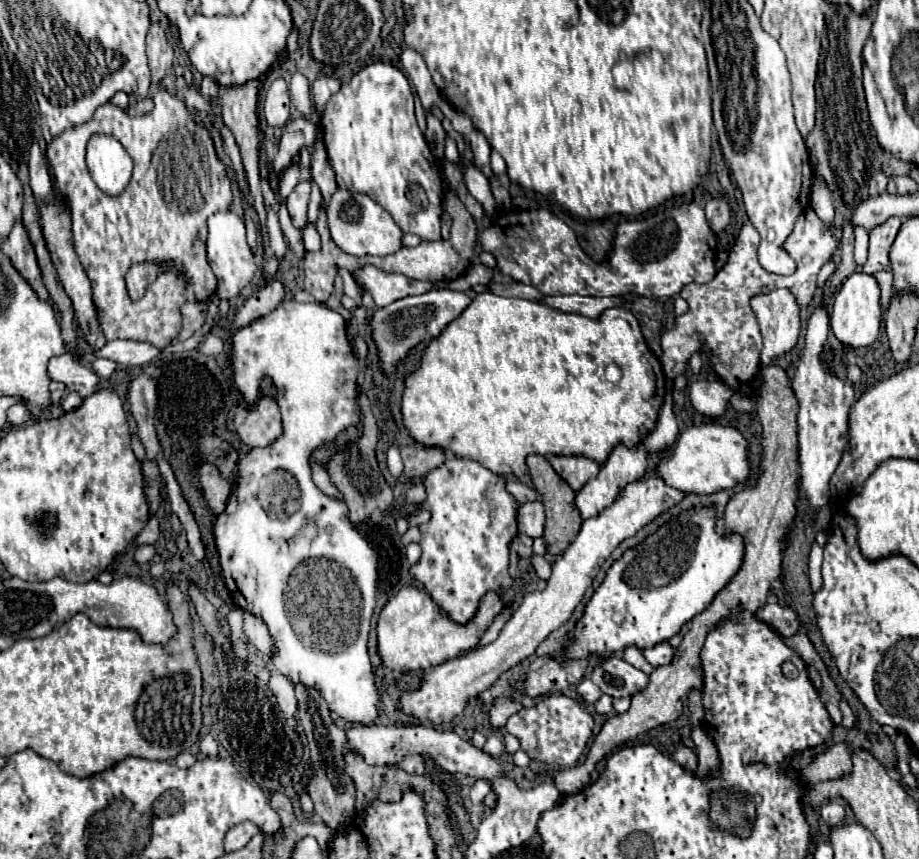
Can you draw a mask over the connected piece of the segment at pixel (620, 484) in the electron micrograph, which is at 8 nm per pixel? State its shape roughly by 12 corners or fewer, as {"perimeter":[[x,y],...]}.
{"perimeter":[[616,444],[576,494],[582,518],[598,516],[646,474],[644,444]]}

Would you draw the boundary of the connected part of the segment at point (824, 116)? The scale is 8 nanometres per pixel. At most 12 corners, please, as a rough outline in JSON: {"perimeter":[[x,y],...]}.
{"perimeter":[[828,4],[806,138],[842,226],[822,300],[856,272],[852,210],[880,168],[862,88],[872,12]]}

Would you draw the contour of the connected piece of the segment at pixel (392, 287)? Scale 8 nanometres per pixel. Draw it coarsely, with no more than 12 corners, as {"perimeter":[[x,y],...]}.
{"perimeter":[[374,264],[352,272],[378,308],[436,288]]}

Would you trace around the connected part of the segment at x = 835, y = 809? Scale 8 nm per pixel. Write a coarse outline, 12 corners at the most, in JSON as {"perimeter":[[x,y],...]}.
{"perimeter":[[830,802],[820,806],[822,820],[828,826],[842,824],[844,806]]}

